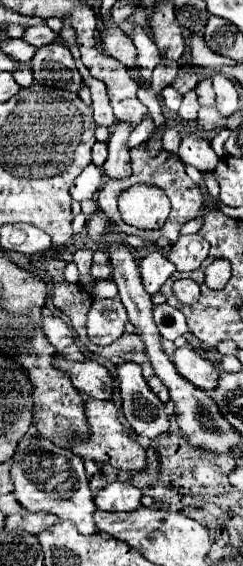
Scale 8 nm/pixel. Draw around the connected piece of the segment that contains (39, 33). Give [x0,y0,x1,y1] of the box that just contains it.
[23,24,57,48]

